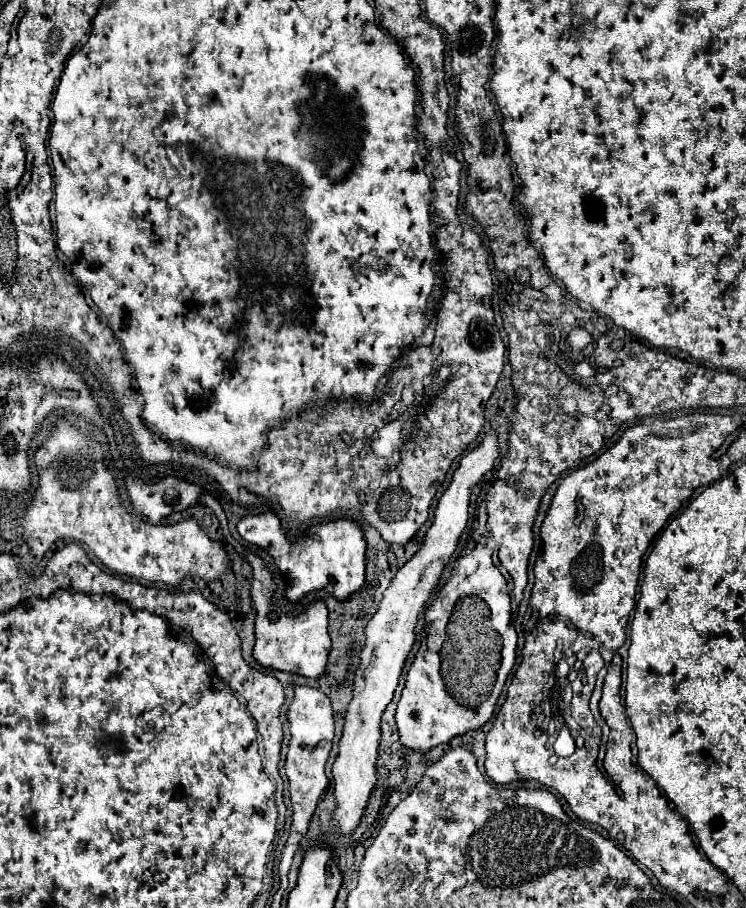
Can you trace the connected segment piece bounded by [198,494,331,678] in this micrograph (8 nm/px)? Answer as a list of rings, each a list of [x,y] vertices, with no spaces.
[[[203,494],[198,503],[204,505],[203,508],[209,508],[215,514],[215,518],[219,520],[219,528],[217,528],[217,536],[215,536],[217,540],[215,542],[221,542],[223,546],[227,546],[227,544],[232,545],[251,564],[253,571],[251,598],[253,599],[253,606],[257,610],[253,658],[263,668],[285,670],[285,672],[293,672],[293,674],[299,674],[299,676],[305,676],[305,678],[319,678],[319,676],[323,676],[325,668],[327,668],[329,650],[331,650],[331,638],[329,638],[329,632],[327,632],[327,606],[319,600],[319,602],[313,602],[299,616],[291,616],[291,614],[271,616],[271,596],[273,596],[273,588],[275,588],[271,572],[265,568],[261,558],[251,554],[248,549],[244,548],[243,545],[232,537],[229,532],[225,512],[214,496]]]

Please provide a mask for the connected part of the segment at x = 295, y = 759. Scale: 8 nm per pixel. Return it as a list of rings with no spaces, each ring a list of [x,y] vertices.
[[[297,686],[295,688],[295,700],[287,712],[287,722],[289,722],[291,742],[289,742],[289,752],[287,752],[287,760],[285,760],[285,774],[289,778],[289,792],[291,792],[291,804],[293,804],[293,826],[291,826],[291,834],[289,834],[287,846],[285,846],[283,856],[281,856],[281,864],[279,864],[281,888],[287,888],[287,872],[289,872],[293,854],[299,846],[299,840],[307,832],[309,820],[315,812],[315,806],[321,798],[321,792],[327,786],[327,778],[325,778],[323,768],[327,764],[331,744],[333,744],[333,708],[331,708],[329,698],[323,692],[319,692],[317,688]]]

